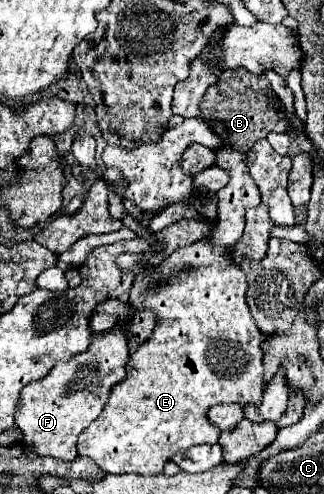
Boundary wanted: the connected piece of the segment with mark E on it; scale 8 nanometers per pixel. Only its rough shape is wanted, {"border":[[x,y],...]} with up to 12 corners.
{"border":[[244,152],[210,236],[138,274],[158,316],[78,454],[160,474],[262,400],[262,334],[232,258],[260,204]]}

